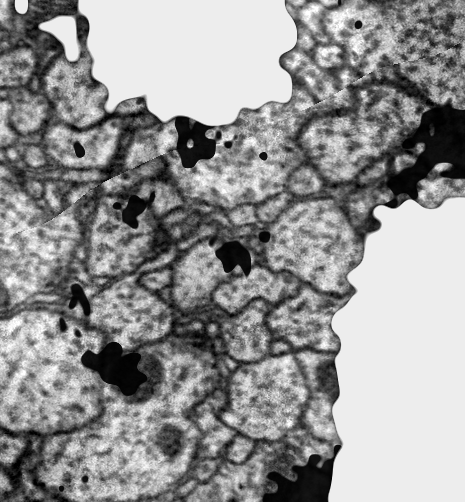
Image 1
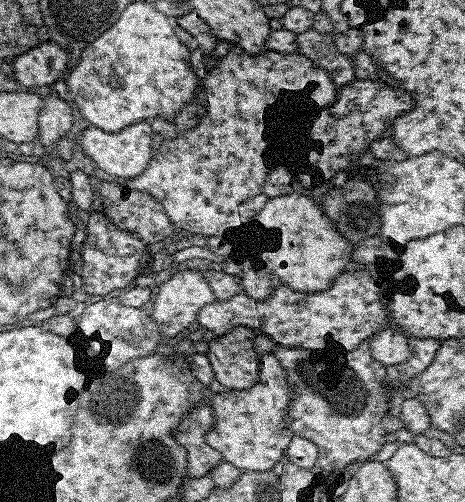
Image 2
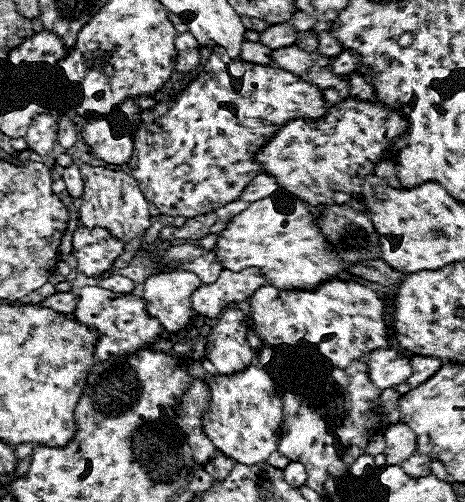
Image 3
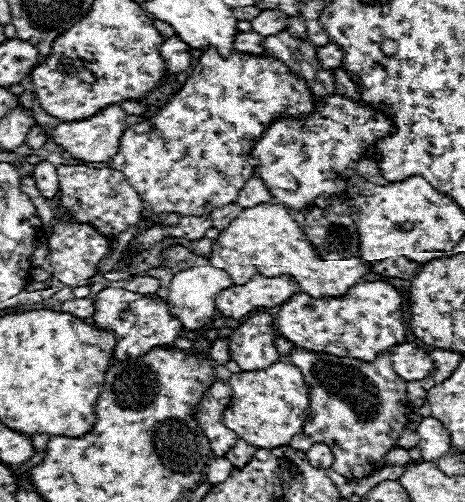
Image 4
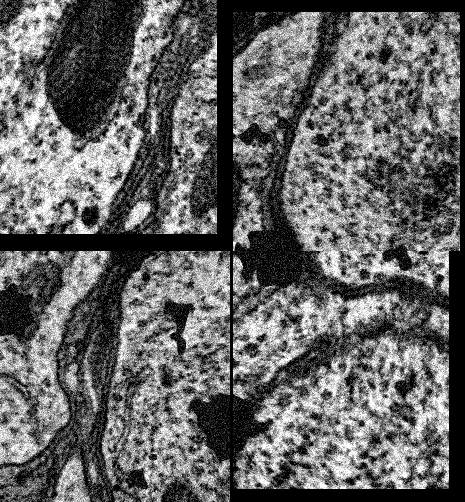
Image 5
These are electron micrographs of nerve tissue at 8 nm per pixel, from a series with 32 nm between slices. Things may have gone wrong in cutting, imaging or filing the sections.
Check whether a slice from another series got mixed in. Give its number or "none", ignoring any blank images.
5

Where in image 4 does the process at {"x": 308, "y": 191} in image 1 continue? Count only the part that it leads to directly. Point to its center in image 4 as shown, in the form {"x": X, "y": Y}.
{"x": 255, "y": 193}

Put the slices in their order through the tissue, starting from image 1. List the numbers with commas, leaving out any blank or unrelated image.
1, 2, 4, 3

